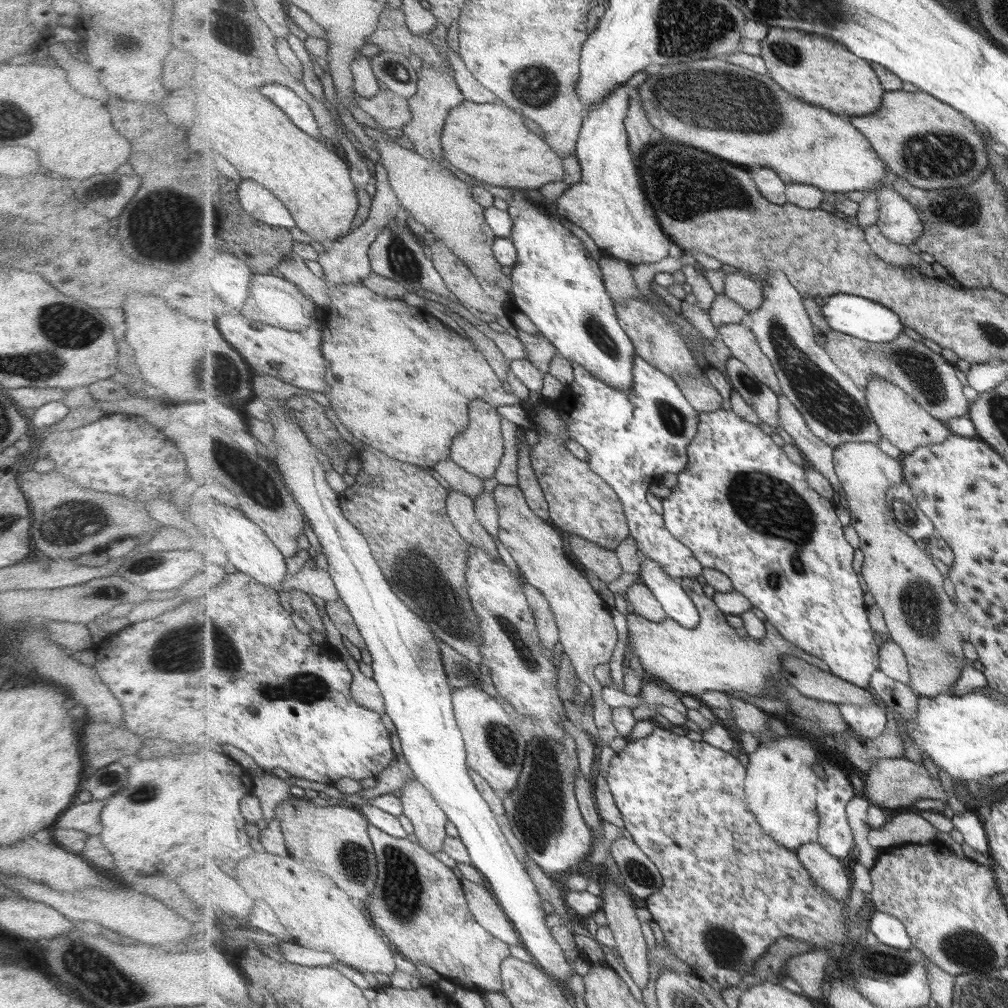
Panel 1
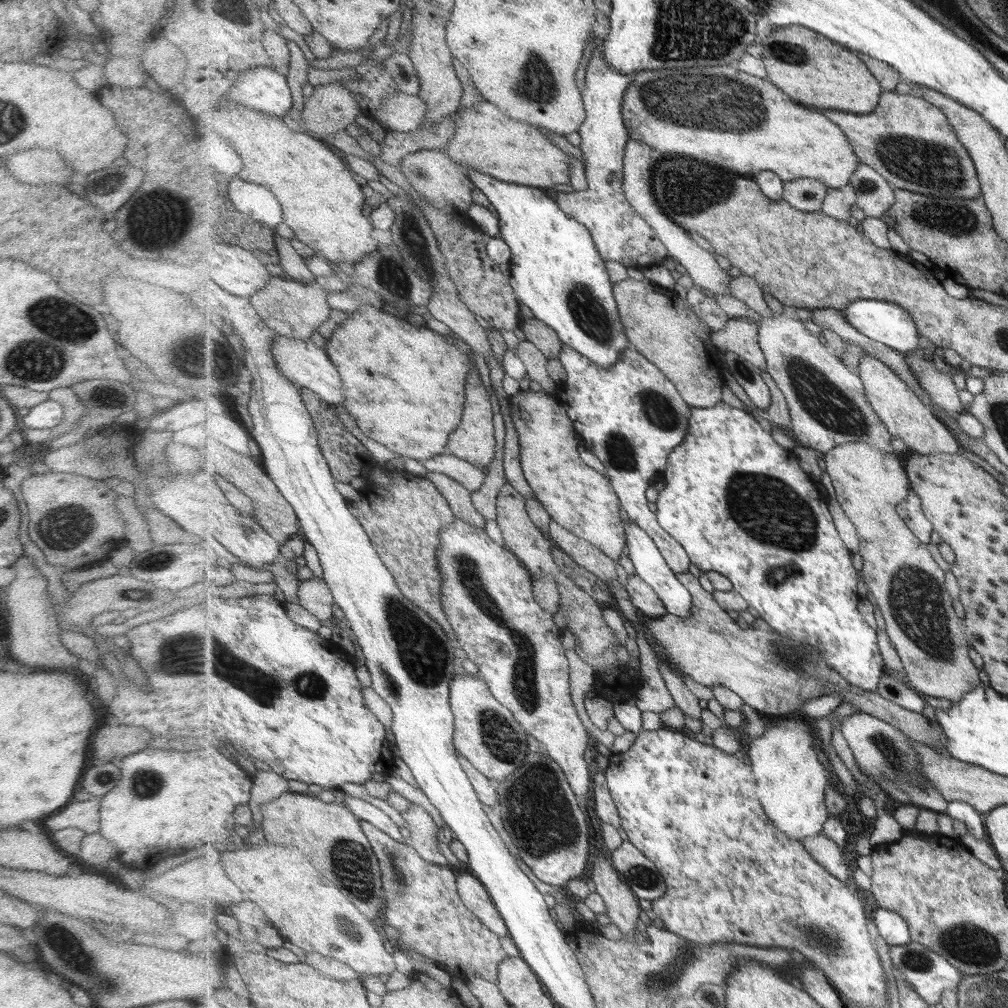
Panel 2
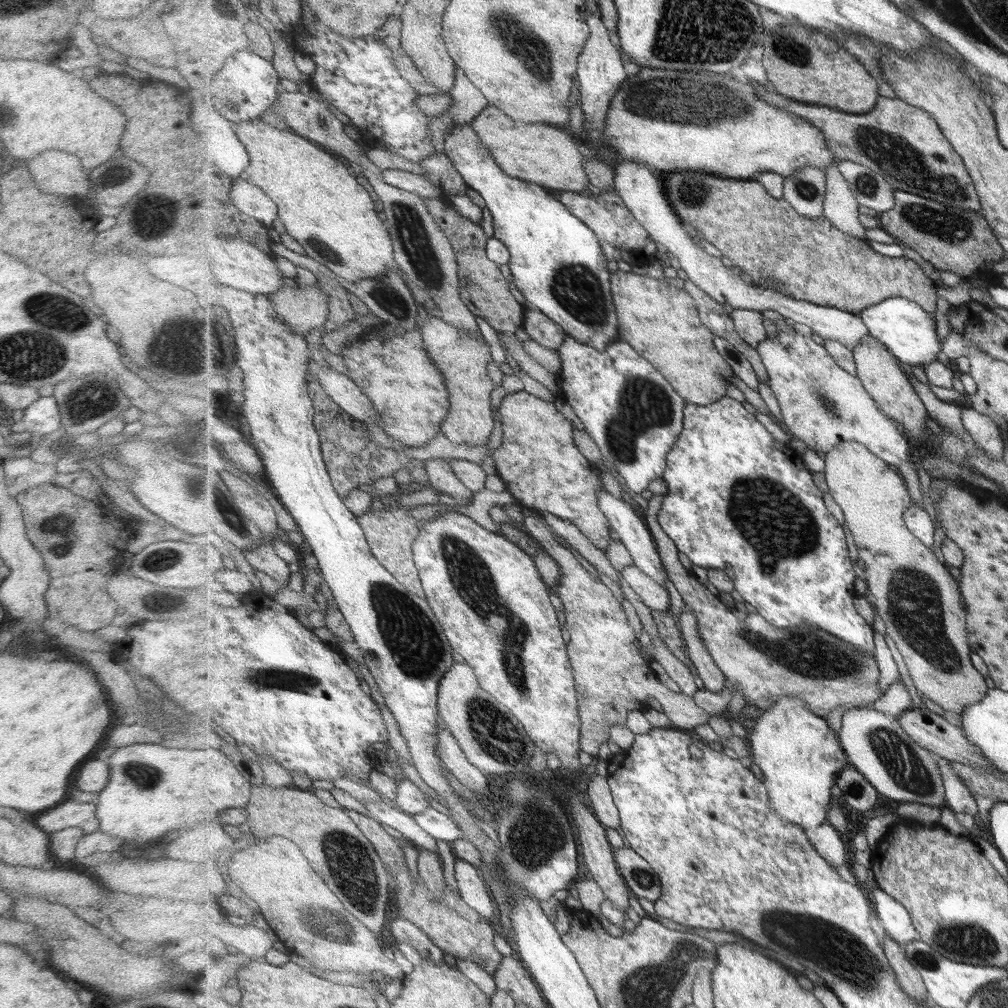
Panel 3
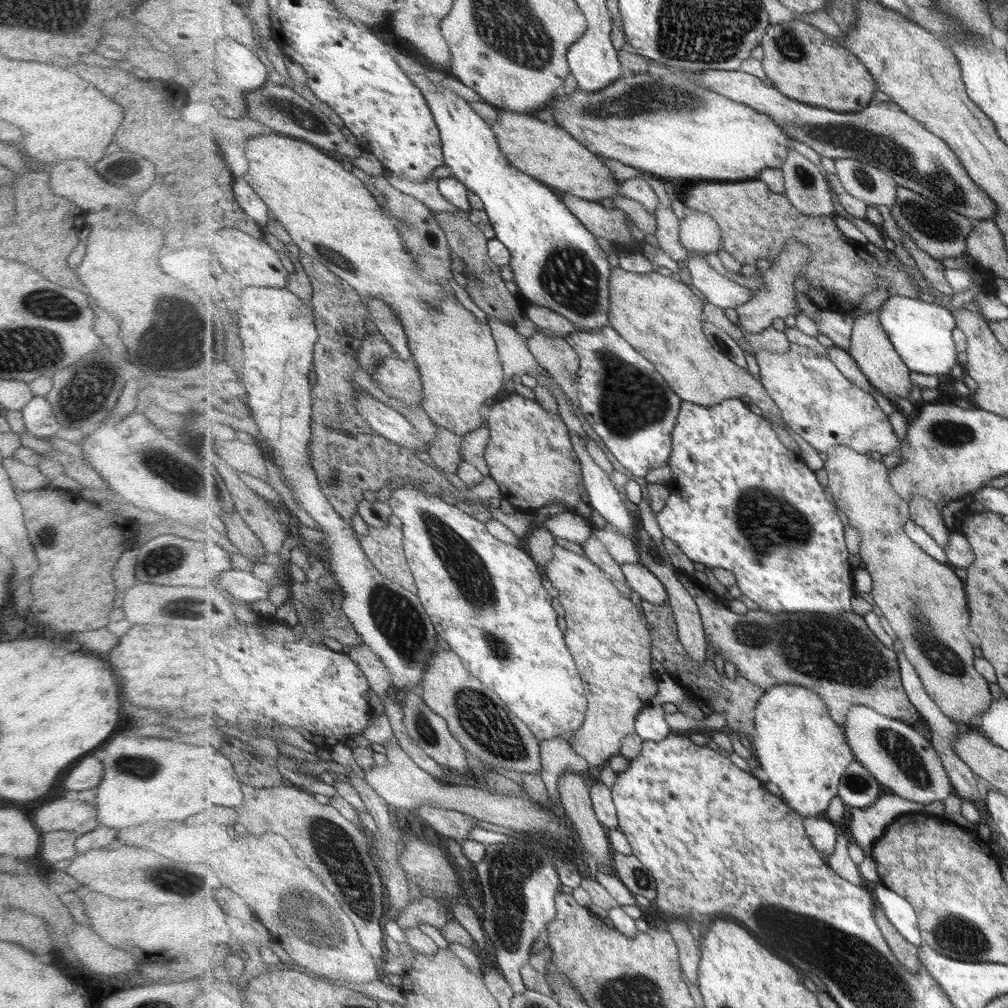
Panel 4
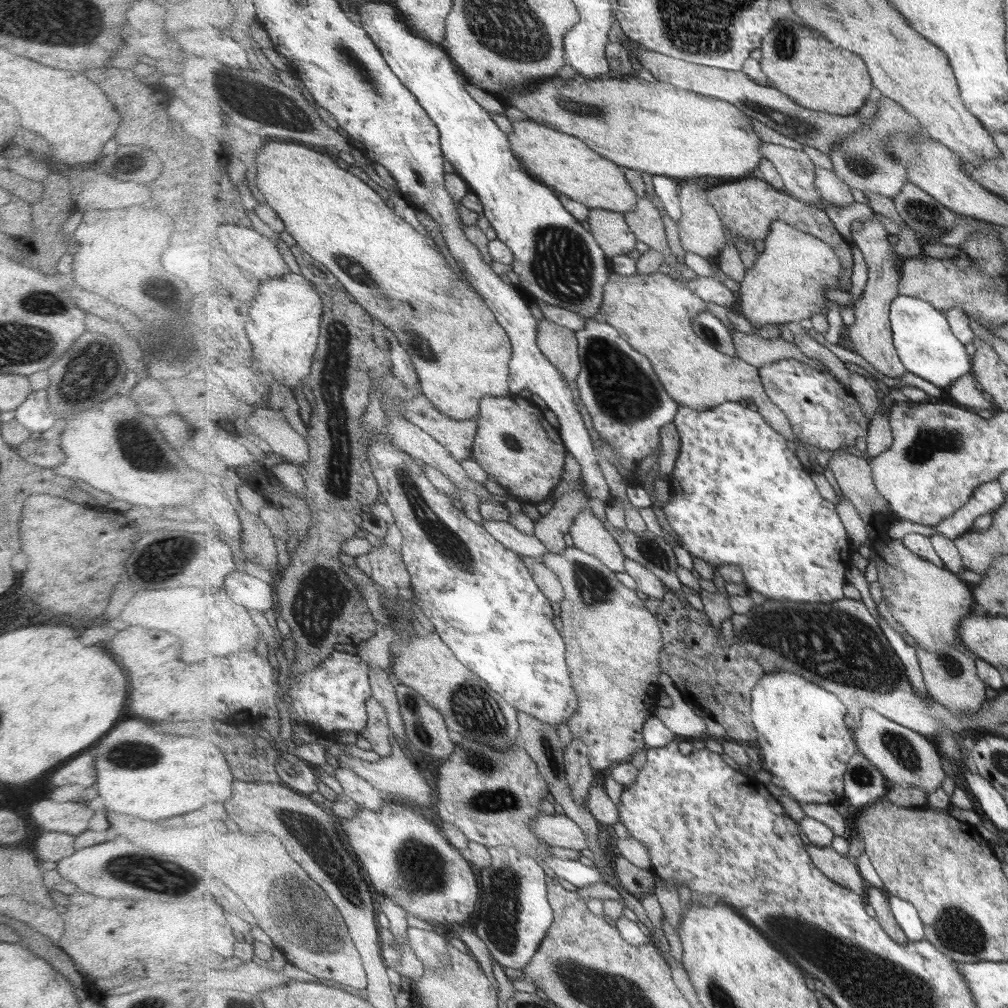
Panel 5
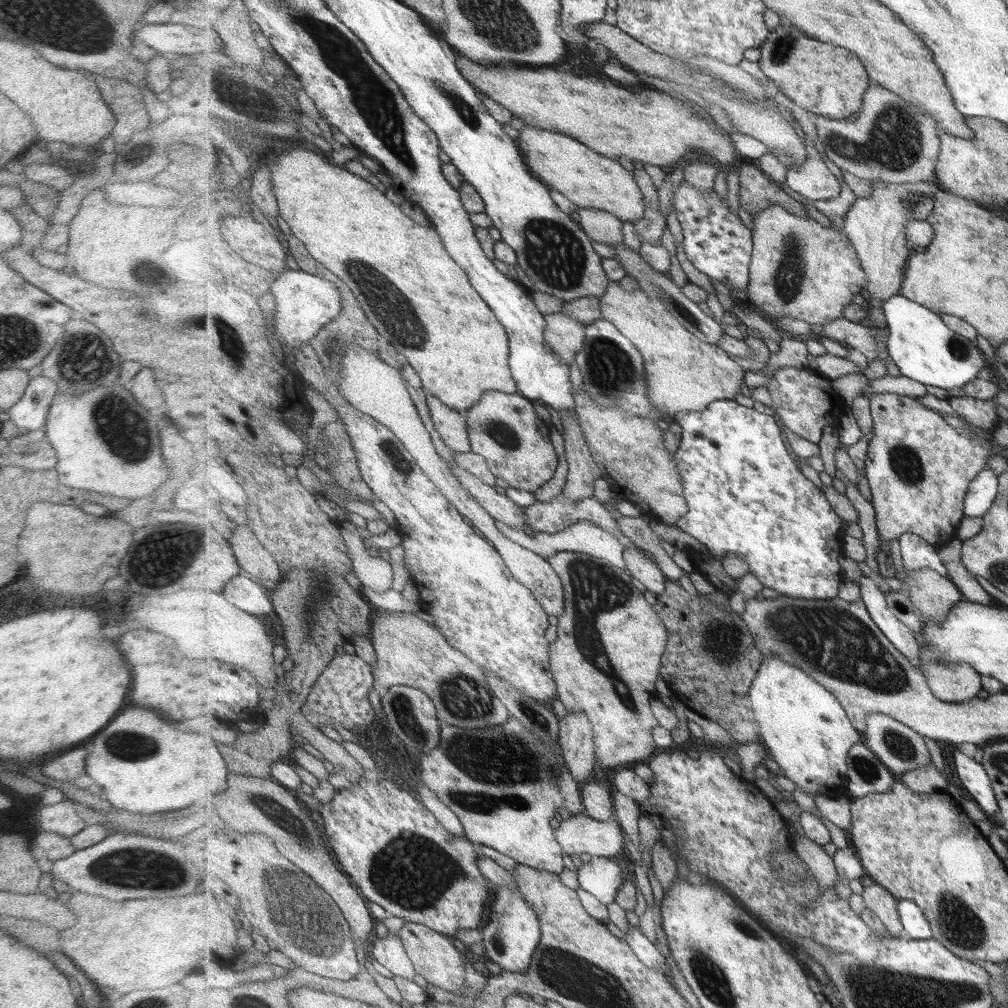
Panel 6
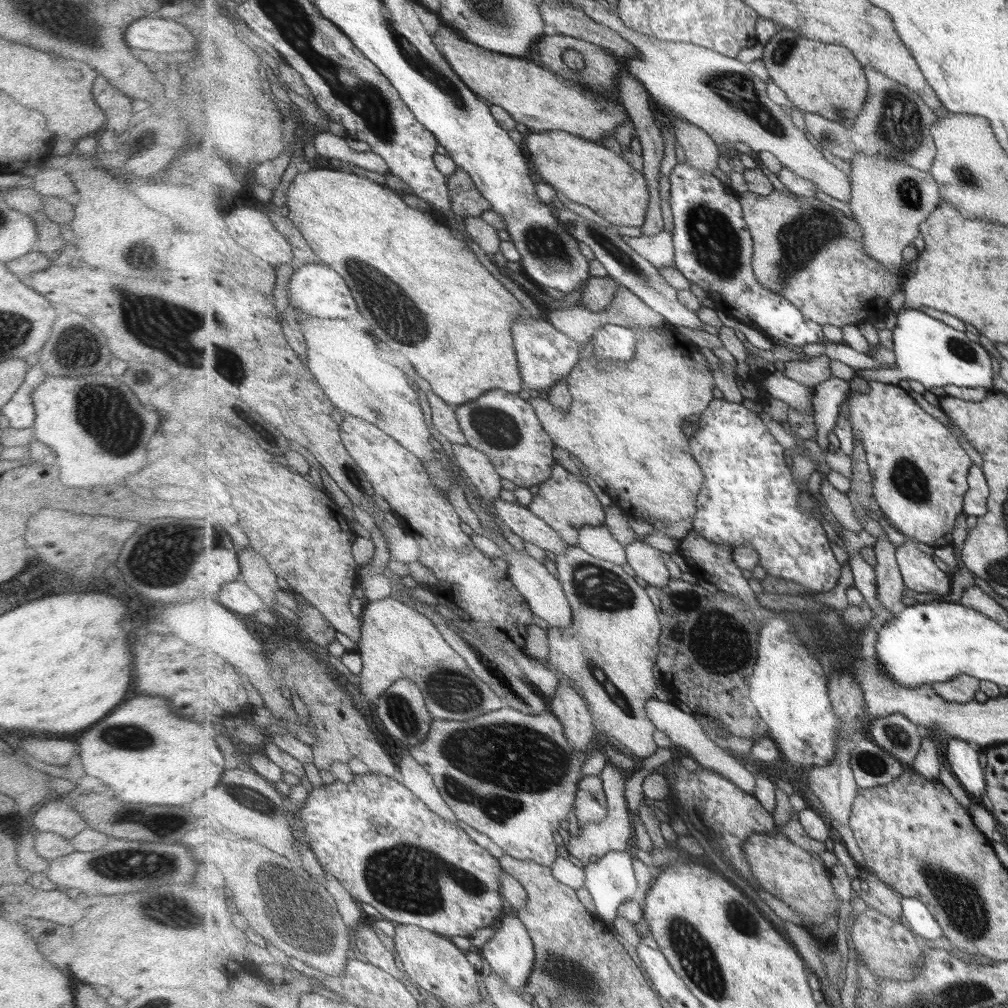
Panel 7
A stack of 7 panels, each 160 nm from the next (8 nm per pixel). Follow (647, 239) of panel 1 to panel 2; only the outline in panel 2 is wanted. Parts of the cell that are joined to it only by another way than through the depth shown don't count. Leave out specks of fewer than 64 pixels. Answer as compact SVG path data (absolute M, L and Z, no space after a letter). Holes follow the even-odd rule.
M596 36L593 42L592 57L586 69L586 84L582 87L587 118L578 131L582 140L580 147L586 158L588 188L572 193L559 192L556 201L571 218L587 226L605 261L615 261L635 269L662 265L669 257L667 248L654 227L631 206L625 191L624 162L631 138L622 110L627 87L636 78L635 75L620 73L604 57L604 39Z

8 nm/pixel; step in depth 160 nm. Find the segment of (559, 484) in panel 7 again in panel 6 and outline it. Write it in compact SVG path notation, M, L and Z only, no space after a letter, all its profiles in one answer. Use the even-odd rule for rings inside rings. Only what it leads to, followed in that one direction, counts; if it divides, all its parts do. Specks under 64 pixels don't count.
M562 490L554 499L551 501L541 501L532 504L531 506L524 507L524 511L526 512L528 518L528 524L533 528L535 531L541 532L548 532L557 534L557 532L561 532L570 526L573 526L576 522L582 520L591 521L593 524L599 526L603 530L610 532L611 534L617 535L618 539L626 546L626 548L630 549L639 549L645 552L645 554L649 554L653 560L658 564L657 559L651 555L651 553L647 553L647 550L643 548L638 548L636 543L633 542L624 532L620 529L621 528L621 521L613 519L613 514L609 513L609 510L603 506L602 502L599 502L595 496L590 496L589 498L584 498L580 501L573 502L567 498L567 495Z

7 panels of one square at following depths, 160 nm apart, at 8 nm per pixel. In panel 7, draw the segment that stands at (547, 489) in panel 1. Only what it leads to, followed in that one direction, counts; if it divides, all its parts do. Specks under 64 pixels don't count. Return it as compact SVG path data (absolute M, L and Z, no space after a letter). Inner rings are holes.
M495 389L483 394L483 396L454 407L456 416L460 422L461 430L467 437L467 445L481 450L495 465L497 472L513 482L517 487L529 488L529 486L540 485L554 473L555 458L553 458L554 439L545 430L543 423L538 418L534 407L529 400L523 400L517 394L511 394L506 390Z

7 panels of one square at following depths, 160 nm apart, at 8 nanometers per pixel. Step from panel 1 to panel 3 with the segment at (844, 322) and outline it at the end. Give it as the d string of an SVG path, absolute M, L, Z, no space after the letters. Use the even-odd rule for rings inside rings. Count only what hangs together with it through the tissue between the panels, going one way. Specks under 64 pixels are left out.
M887 298L886 301L871 306L860 314L869 333L883 342L900 362L910 366L931 364L942 351L935 315L927 314L917 302L907 298Z

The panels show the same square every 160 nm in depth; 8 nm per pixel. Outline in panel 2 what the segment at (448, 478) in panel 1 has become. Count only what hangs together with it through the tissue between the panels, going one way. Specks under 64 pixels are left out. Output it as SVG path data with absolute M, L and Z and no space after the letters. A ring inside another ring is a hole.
M445 452L430 459L418 461L429 473L443 473L460 482L467 490L475 492L486 481L485 472L482 468L473 466L462 458Z

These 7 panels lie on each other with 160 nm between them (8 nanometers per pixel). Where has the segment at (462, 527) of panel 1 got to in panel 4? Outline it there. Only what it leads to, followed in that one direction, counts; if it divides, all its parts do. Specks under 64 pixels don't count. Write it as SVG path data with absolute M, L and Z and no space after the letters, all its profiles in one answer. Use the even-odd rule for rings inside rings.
M443 425L436 426L436 435L430 448L430 456L436 466L446 473L455 473L464 461L462 453L463 435L456 435Z

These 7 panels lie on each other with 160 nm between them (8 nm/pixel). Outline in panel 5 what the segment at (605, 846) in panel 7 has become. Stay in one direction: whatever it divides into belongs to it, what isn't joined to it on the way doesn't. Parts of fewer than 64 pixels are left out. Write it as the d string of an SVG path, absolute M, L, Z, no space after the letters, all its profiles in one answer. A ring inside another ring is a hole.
M541 812L541 815L535 821L531 821L529 826L539 838L545 839L551 846L577 851L589 846L587 833L566 815L547 816Z

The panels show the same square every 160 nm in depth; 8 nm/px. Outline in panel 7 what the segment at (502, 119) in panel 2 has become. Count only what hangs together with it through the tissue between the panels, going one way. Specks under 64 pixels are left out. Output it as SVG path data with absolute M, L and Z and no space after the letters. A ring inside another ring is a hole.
M567 131L532 132L525 145L543 180L573 202L592 208L599 216L606 218L611 227L642 228L645 224L651 202L648 180L622 155Z

